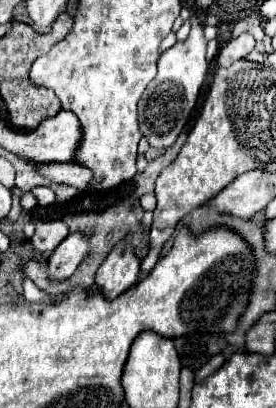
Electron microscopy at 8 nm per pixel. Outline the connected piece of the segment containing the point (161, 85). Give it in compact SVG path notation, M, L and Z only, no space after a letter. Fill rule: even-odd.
M175 44L159 58L159 72L147 84L137 110L139 130L155 150L171 148L183 132L207 78L209 64L205 60L205 44Z

